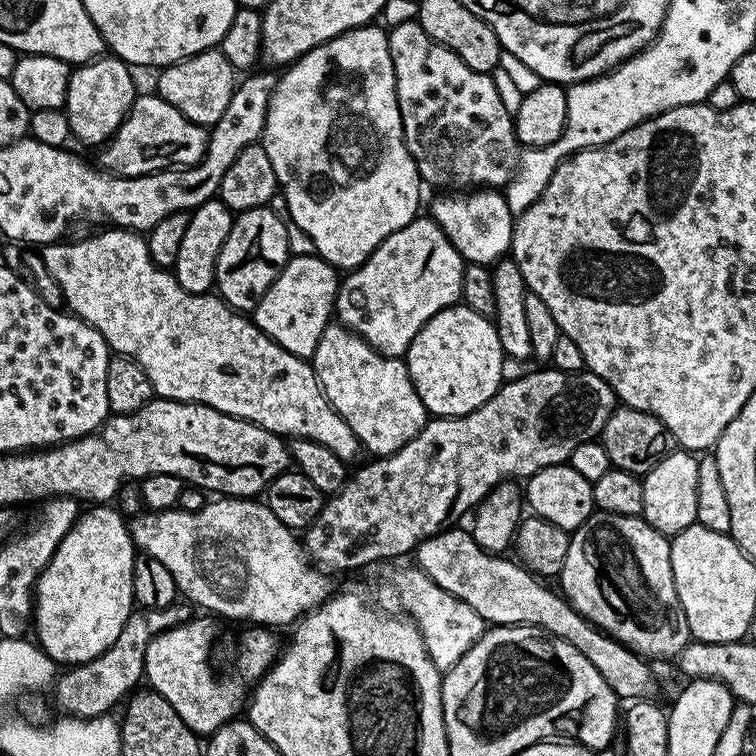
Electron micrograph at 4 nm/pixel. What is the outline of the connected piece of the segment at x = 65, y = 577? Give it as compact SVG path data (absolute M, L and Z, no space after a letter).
M92 506L76 517L66 538L62 538L58 550L54 550L54 558L50 558L46 570L42 570L36 579L34 593L34 640L57 665L90 662L114 646L114 638L122 634L122 626L126 626L126 618L134 610L132 575L137 555L138 549L129 532L129 521L115 507Z

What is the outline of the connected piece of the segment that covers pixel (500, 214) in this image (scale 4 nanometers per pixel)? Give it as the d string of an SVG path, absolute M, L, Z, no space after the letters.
M468 190L463 194L440 194L432 204L430 218L450 238L452 245L465 262L470 264L495 265L496 261L507 257L512 247L512 225L514 217L510 206L506 206L503 191L500 190Z

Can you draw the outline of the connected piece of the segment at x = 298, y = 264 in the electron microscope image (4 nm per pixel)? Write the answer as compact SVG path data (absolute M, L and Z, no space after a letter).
M315 254L292 256L270 290L266 290L262 302L258 302L255 322L282 350L310 358L318 346L318 338L322 338L322 330L333 319L337 291L338 272L331 264Z

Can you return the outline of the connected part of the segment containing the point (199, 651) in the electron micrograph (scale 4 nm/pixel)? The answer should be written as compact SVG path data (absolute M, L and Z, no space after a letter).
M193 618L158 634L146 646L144 676L147 687L156 692L186 722L191 732L201 738L211 737L229 720L237 719L246 708L244 684L236 676L224 676L219 680L212 669L212 643L216 640L216 628L208 620Z

